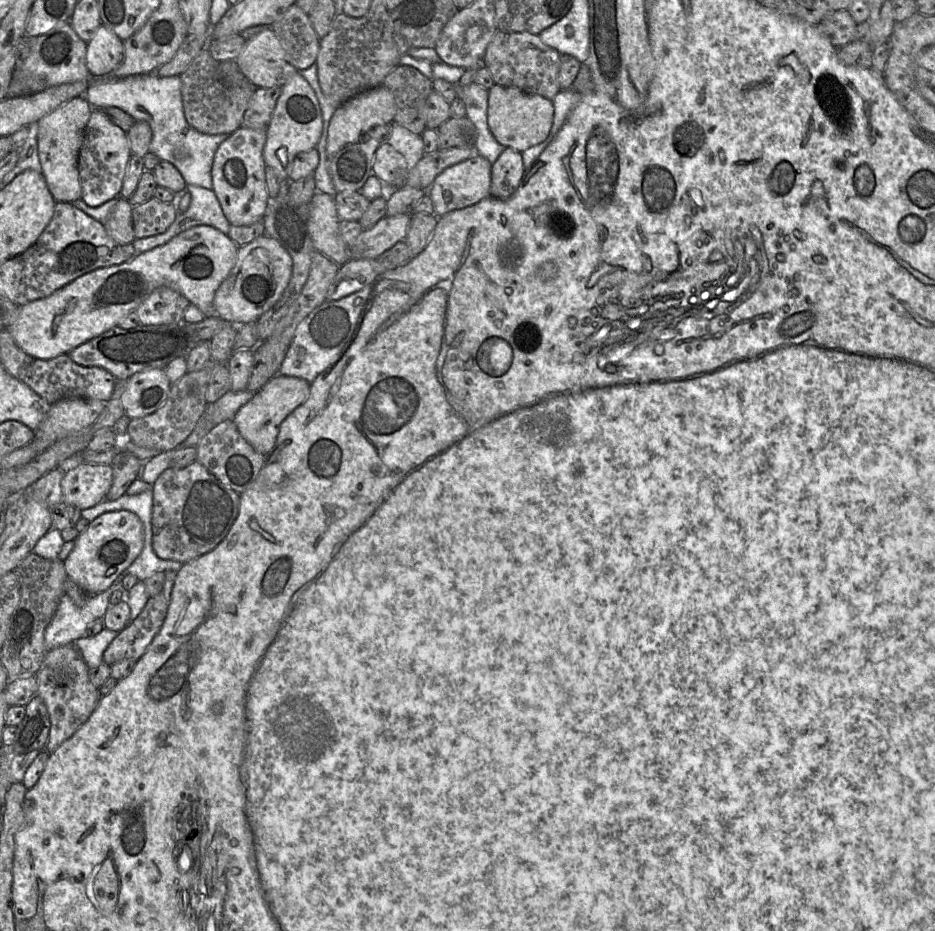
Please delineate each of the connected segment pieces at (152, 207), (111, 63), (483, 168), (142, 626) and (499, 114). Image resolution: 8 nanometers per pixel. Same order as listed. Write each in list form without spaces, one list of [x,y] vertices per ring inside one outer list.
[[[155,198],[132,208],[135,238],[146,238],[164,233],[174,222],[178,212],[172,203]]]
[[[100,25],[94,37],[87,42],[86,65],[92,77],[106,77],[120,65],[124,58],[124,42],[113,31]]]
[[[475,153],[439,173],[427,190],[434,215],[473,205],[489,196],[491,163]]]
[[[164,571],[164,573],[165,579],[161,592],[153,597],[150,597],[140,614],[111,641],[103,653],[104,663],[111,666],[116,662],[126,659],[133,659],[137,661],[145,653],[146,649],[164,623],[170,603],[172,587],[176,578],[176,572]]]
[[[494,84],[488,89],[487,122],[495,139],[519,152],[541,143],[548,136],[554,117],[552,100],[515,87]]]

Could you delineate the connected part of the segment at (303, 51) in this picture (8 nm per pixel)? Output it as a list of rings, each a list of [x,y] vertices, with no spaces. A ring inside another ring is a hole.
[[[296,3],[291,5],[270,28],[286,51],[288,61],[298,71],[316,62],[320,38],[313,28],[309,14]]]

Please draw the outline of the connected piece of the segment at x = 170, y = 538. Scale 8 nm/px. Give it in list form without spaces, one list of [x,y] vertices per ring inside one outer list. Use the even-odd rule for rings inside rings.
[[[198,461],[180,469],[167,468],[152,485],[152,491],[152,548],[161,559],[186,563],[210,552],[226,537],[239,513],[240,494],[215,478]]]

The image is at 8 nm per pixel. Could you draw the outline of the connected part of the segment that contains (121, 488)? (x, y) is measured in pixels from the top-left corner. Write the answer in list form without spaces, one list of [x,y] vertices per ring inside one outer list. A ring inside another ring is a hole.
[[[119,451],[112,463],[112,485],[106,494],[106,500],[116,500],[126,494],[128,487],[137,479],[141,461],[131,452]]]

